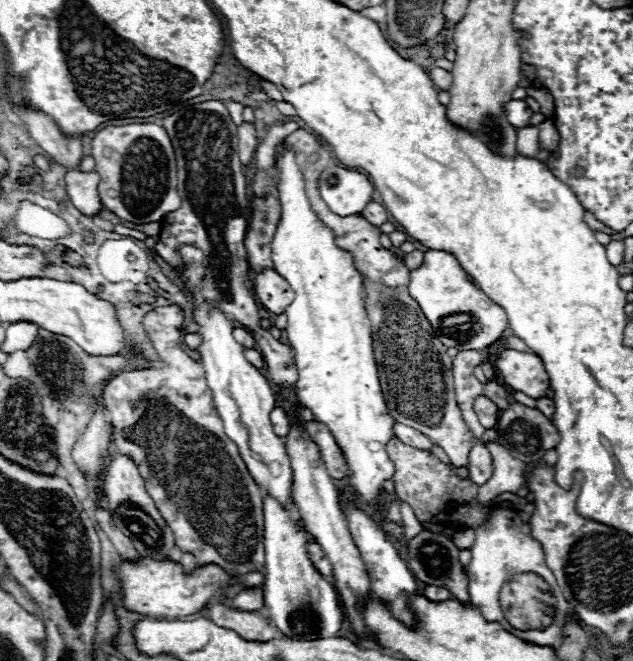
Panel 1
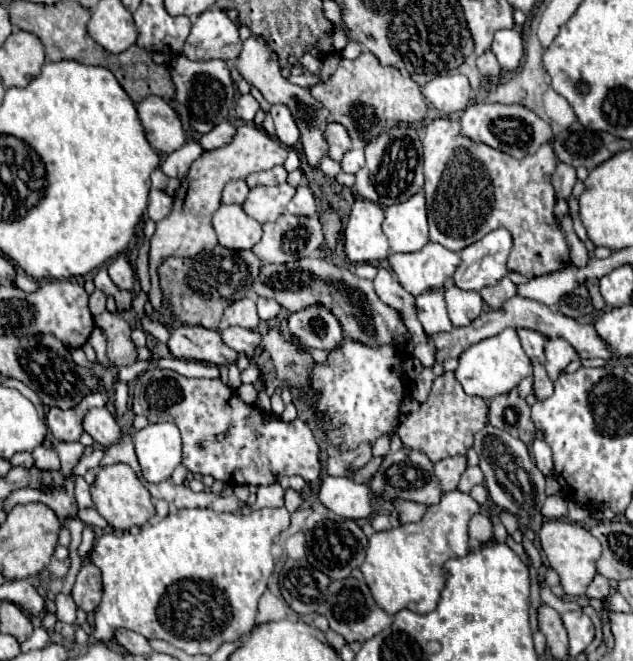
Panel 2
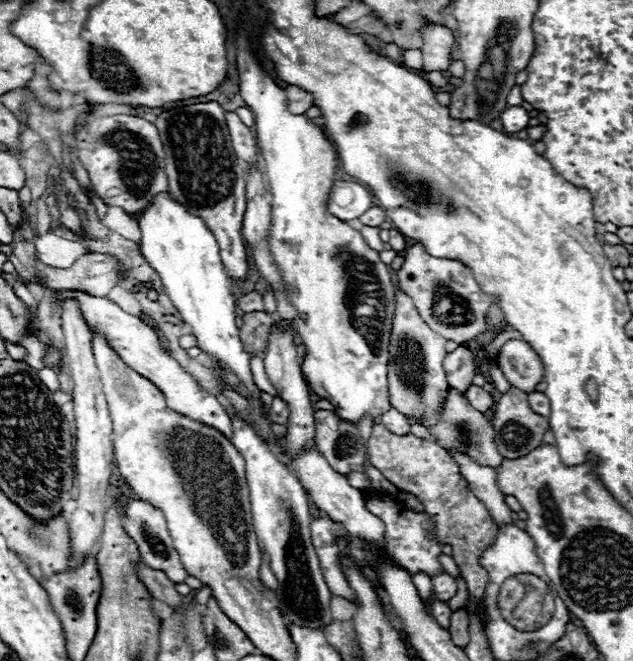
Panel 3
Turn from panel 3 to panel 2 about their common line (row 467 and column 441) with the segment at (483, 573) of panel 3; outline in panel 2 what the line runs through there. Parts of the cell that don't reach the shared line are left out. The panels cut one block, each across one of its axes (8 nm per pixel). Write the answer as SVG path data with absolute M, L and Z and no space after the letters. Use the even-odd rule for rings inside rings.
M444 372L442 376L434 378L426 402L422 402L416 412L404 416L396 432L406 448L418 448L426 452L432 462L438 462L450 454L466 454L466 450L472 446L472 436L482 430L486 422L488 416L484 416L484 400L478 396L468 396L454 374Z

